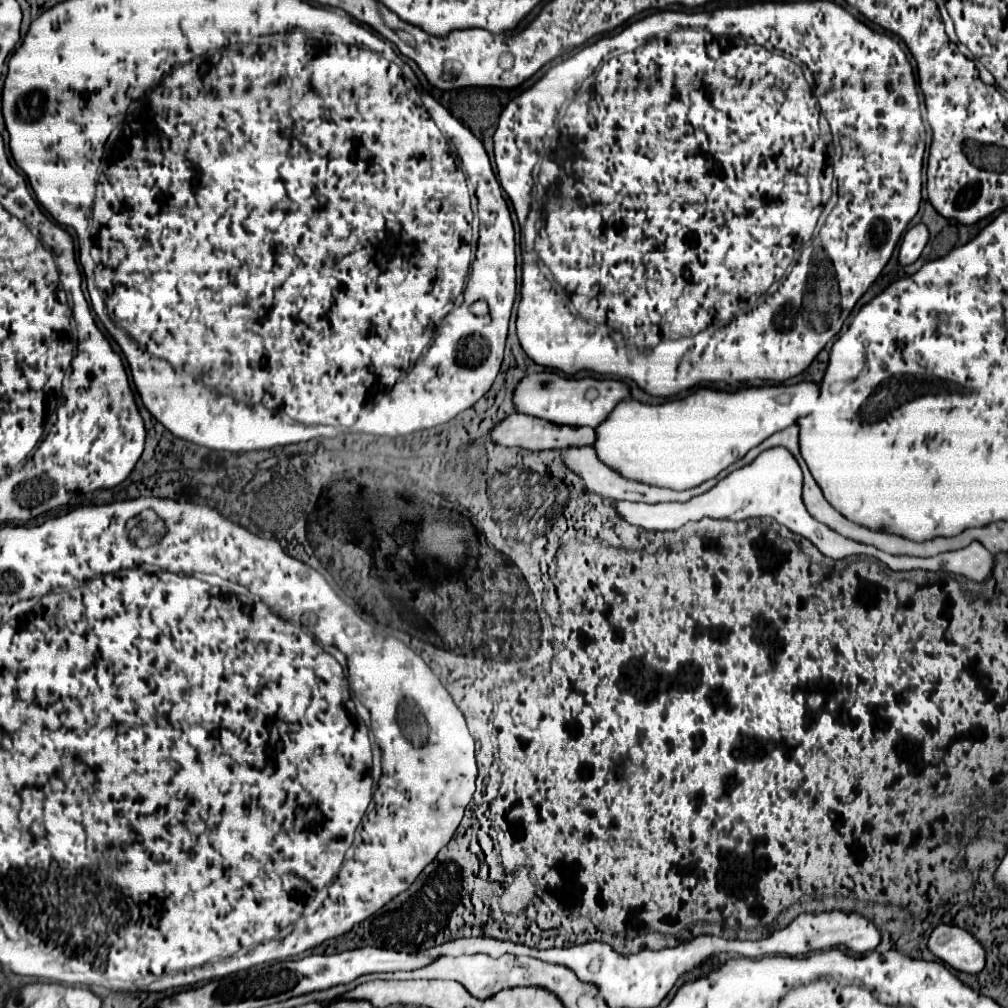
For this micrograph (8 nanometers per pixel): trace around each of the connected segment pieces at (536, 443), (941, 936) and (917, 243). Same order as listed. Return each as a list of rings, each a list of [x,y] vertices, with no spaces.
[[[510,415],[506,419],[502,419],[500,423],[496,423],[490,429],[490,437],[496,445],[502,447],[520,447],[520,449],[532,449],[532,451],[540,451],[540,449],[556,449],[556,447],[570,447],[570,445],[592,445],[596,435],[594,429],[590,427],[568,427],[568,425],[554,425],[548,423],[544,419],[538,417],[530,417],[530,415]]]
[[[938,925],[928,939],[928,949],[956,971],[976,975],[984,969],[982,945],[960,927]]]
[[[916,223],[914,227],[910,227],[902,239],[902,247],[900,247],[900,265],[910,265],[914,263],[922,249],[926,247],[928,243],[928,227],[924,223]]]

